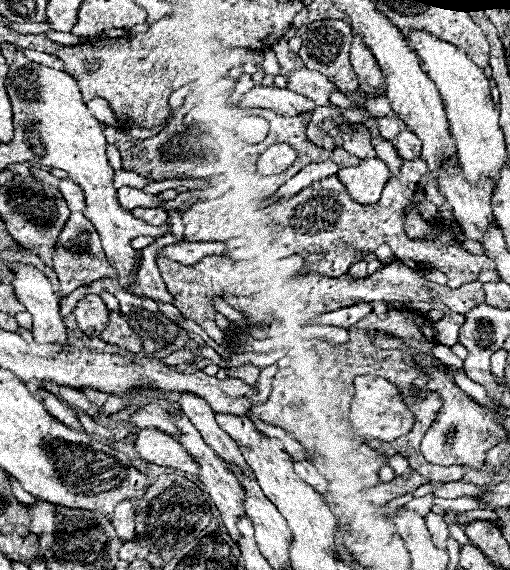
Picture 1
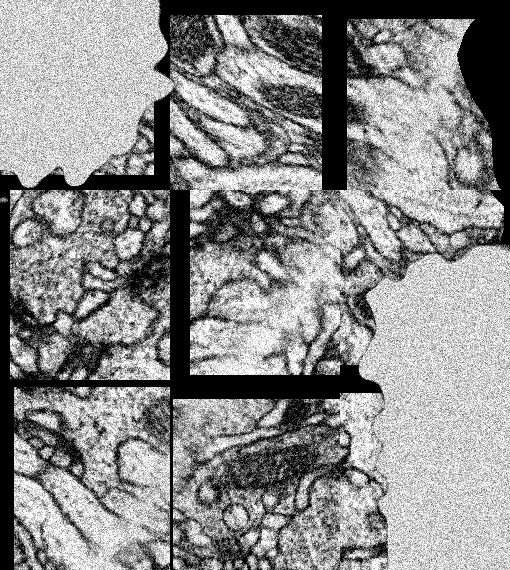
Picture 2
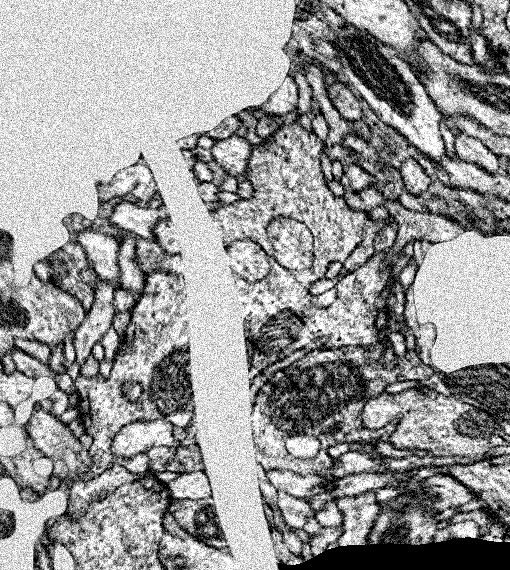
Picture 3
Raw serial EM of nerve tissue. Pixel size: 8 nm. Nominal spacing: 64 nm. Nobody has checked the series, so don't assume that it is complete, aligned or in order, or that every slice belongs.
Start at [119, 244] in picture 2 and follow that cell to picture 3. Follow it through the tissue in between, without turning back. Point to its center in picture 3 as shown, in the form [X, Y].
[206, 190]

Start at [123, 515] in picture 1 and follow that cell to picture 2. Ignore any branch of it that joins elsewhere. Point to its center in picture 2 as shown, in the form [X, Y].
[227, 23]

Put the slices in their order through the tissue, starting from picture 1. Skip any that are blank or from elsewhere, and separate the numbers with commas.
1, 2, 3

